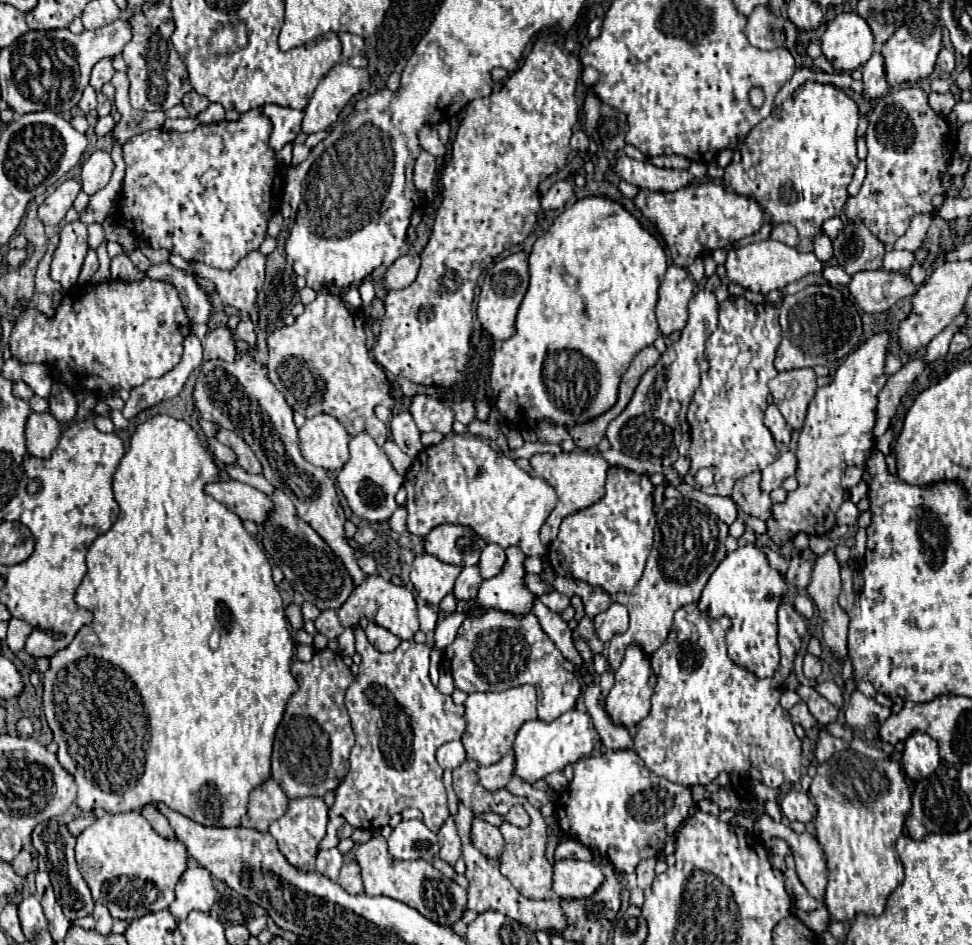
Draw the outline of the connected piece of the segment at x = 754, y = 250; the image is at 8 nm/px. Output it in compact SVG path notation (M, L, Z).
M769 238L769 240L747 244L747 246L737 248L737 250L729 250L727 260L725 260L725 268L727 268L729 280L733 280L733 282L737 282L743 288L749 288L753 292L769 294L771 290L781 290L787 284L797 282L811 272L819 274L823 270L823 264L815 258L813 252L801 254L797 248L785 246L783 242Z

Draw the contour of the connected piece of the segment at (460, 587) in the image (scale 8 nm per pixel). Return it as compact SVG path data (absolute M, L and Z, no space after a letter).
M477 564L463 568L457 582L455 582L455 590L453 590L455 598L459 598L459 600L475 598L481 582L483 582L483 578L481 578L481 572L477 570Z

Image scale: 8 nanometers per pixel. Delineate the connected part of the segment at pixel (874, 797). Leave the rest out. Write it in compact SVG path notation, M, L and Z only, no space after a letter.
M847 748L819 764L809 794L817 804L817 840L829 868L825 906L831 918L853 920L857 912L881 914L887 896L903 880L895 842L903 834L905 816L911 810L911 794L901 764L891 758L871 760Z

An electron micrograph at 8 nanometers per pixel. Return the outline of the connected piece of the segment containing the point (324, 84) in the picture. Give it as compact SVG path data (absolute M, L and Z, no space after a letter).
M339 62L335 64L319 82L313 98L309 100L307 108L305 108L305 118L303 118L303 132L307 134L313 134L313 132L319 132L319 130L329 130L339 114L343 112L343 108L349 104L349 100L359 94L361 90L367 90L371 86L371 76L367 72L367 68L355 68L351 66L349 62Z

